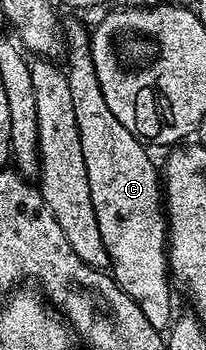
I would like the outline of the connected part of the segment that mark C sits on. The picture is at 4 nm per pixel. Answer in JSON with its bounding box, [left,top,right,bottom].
[65,21,173,330]

